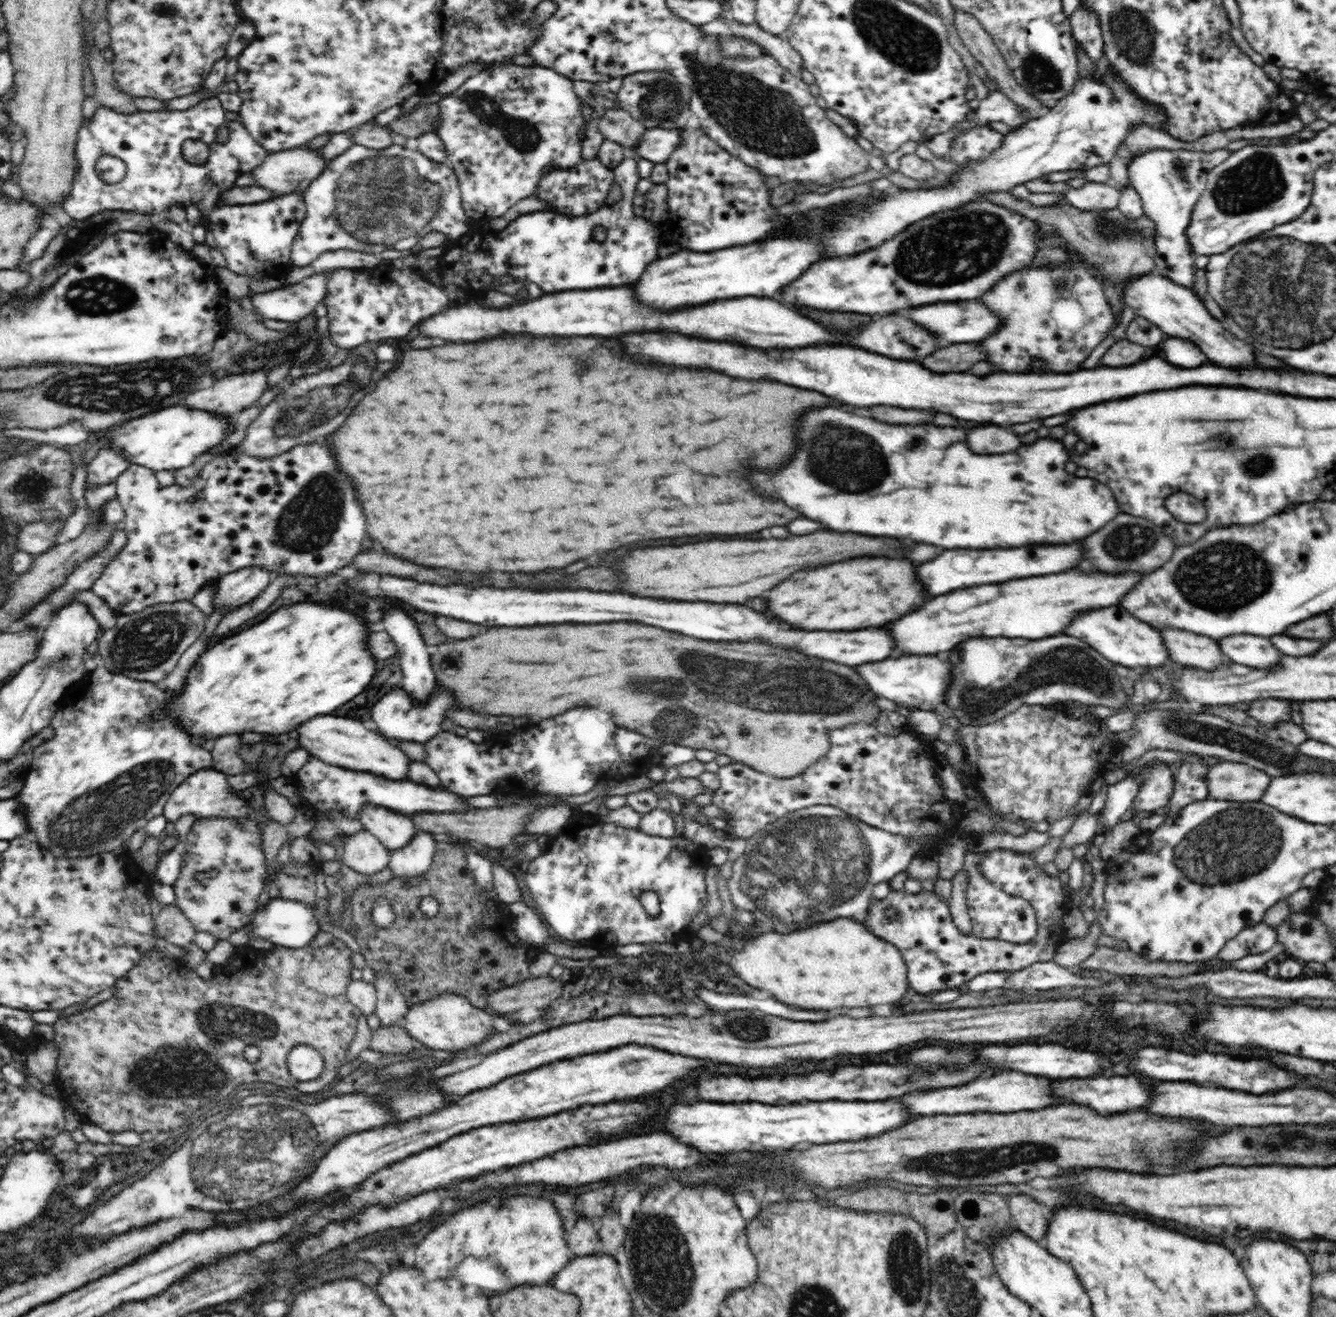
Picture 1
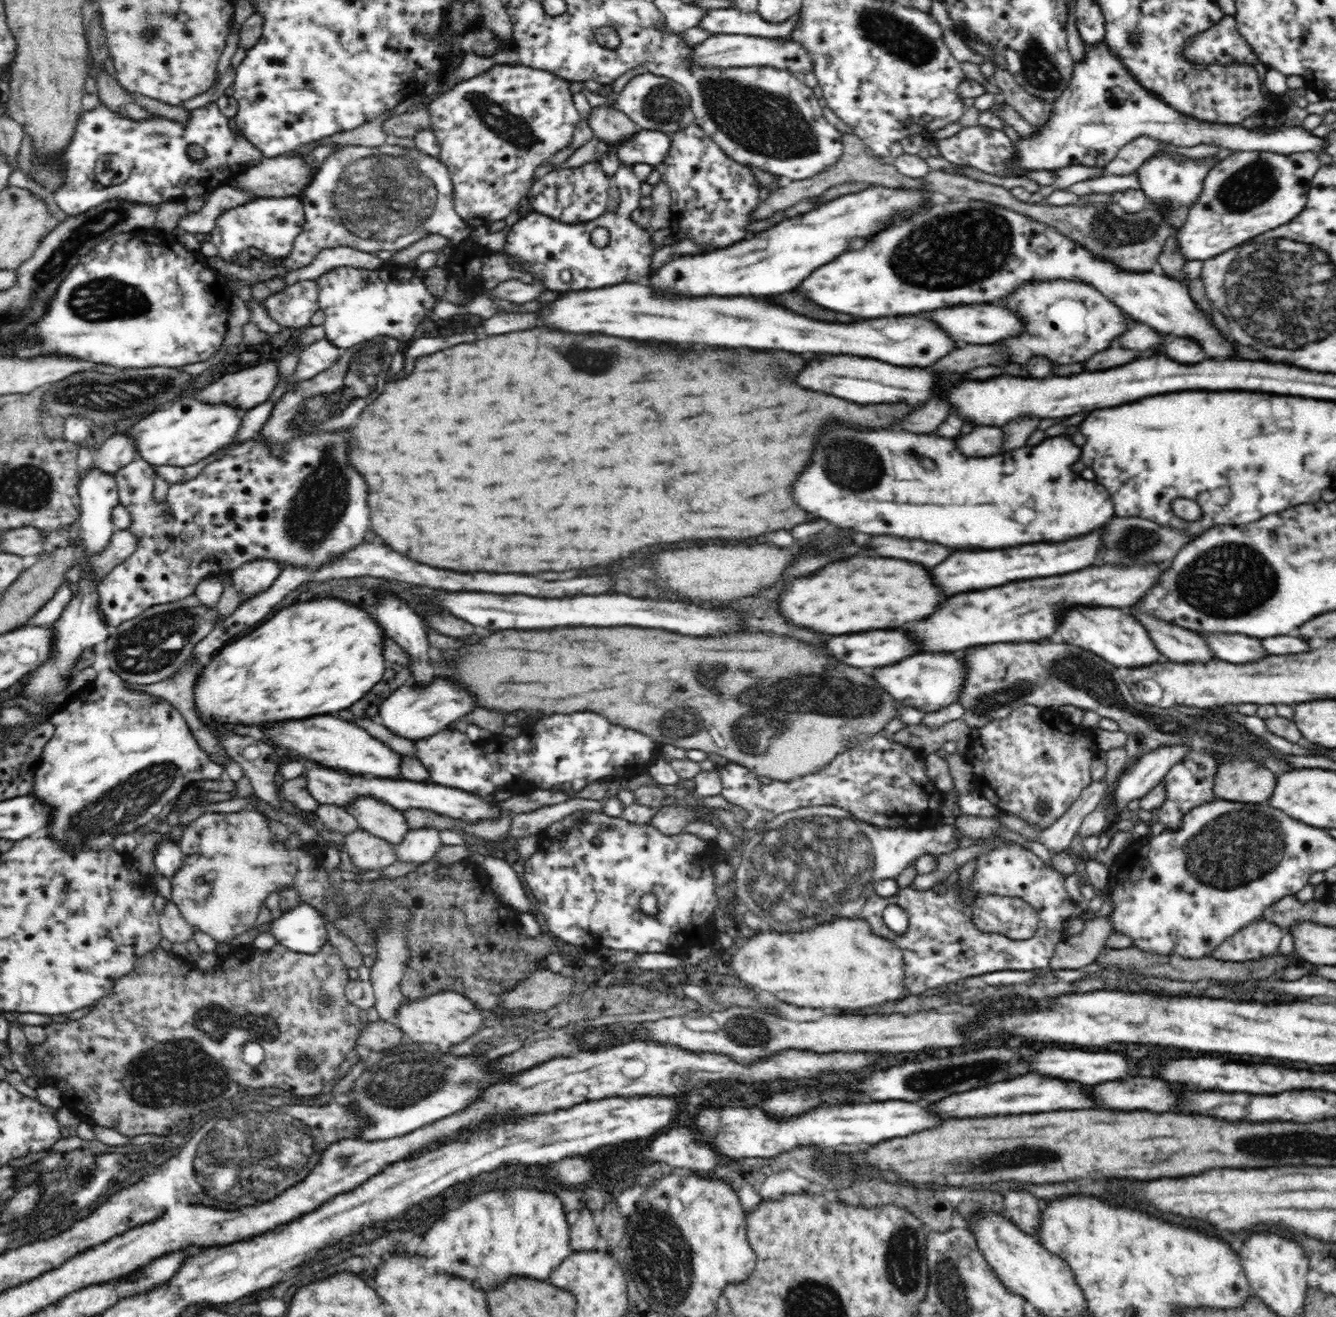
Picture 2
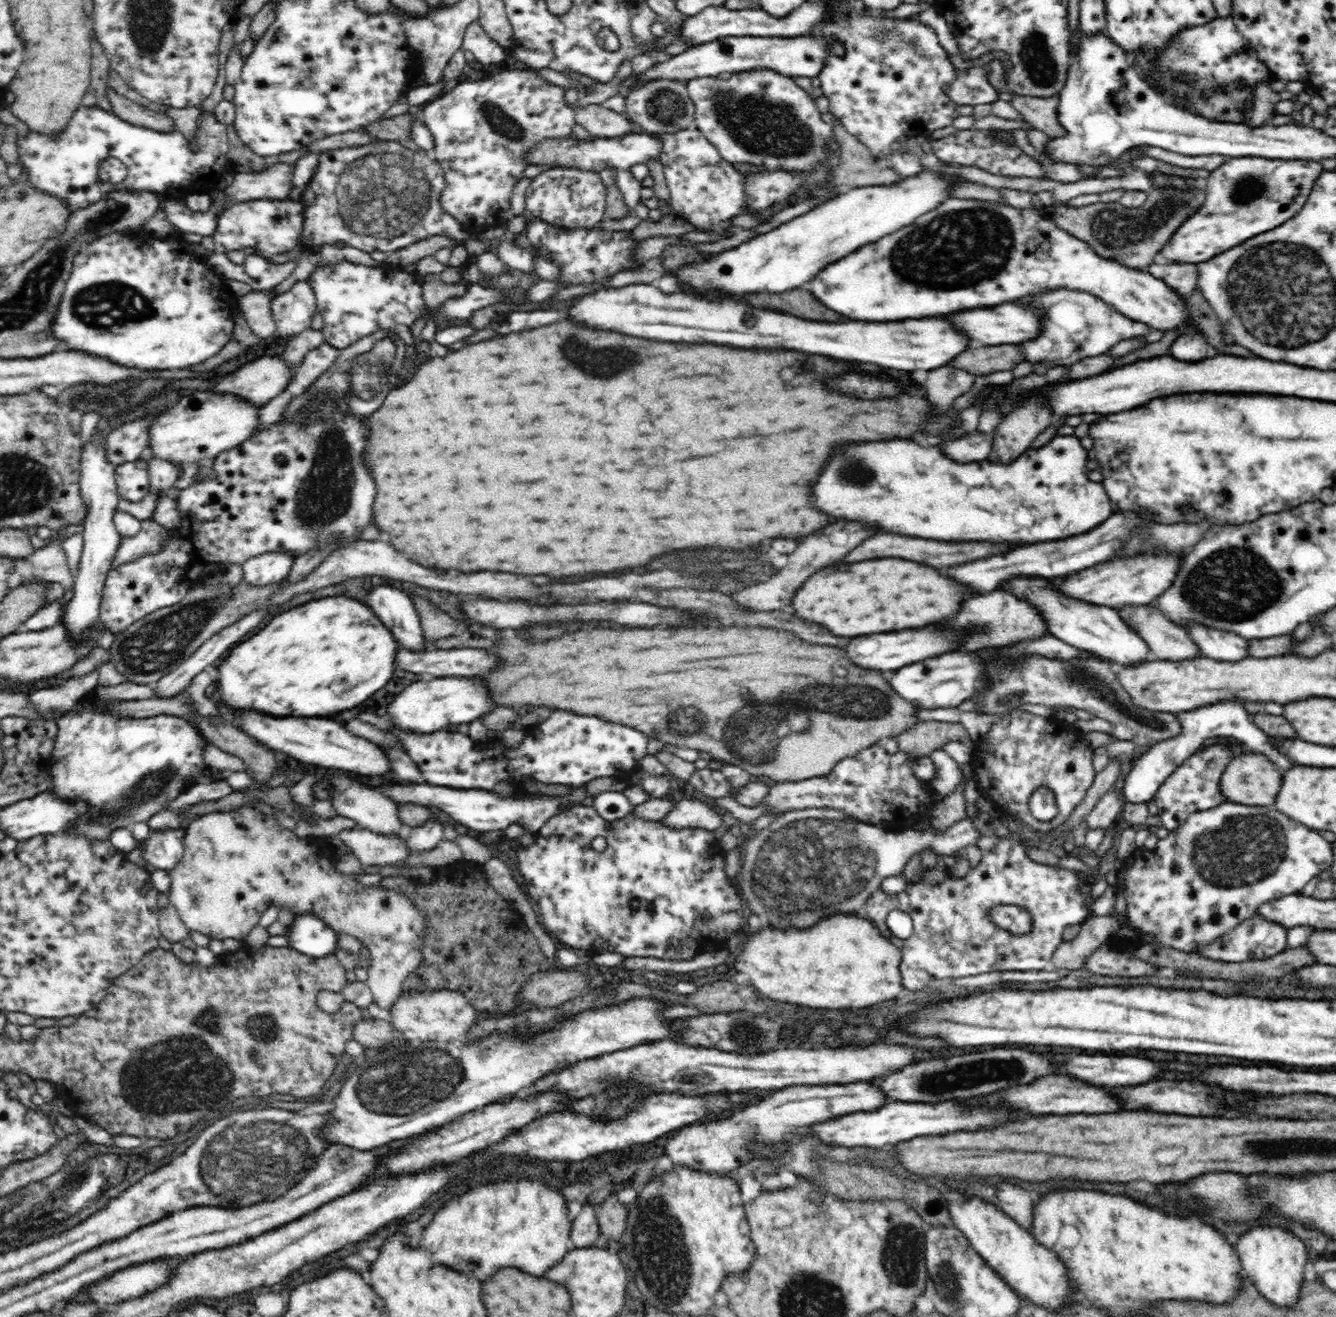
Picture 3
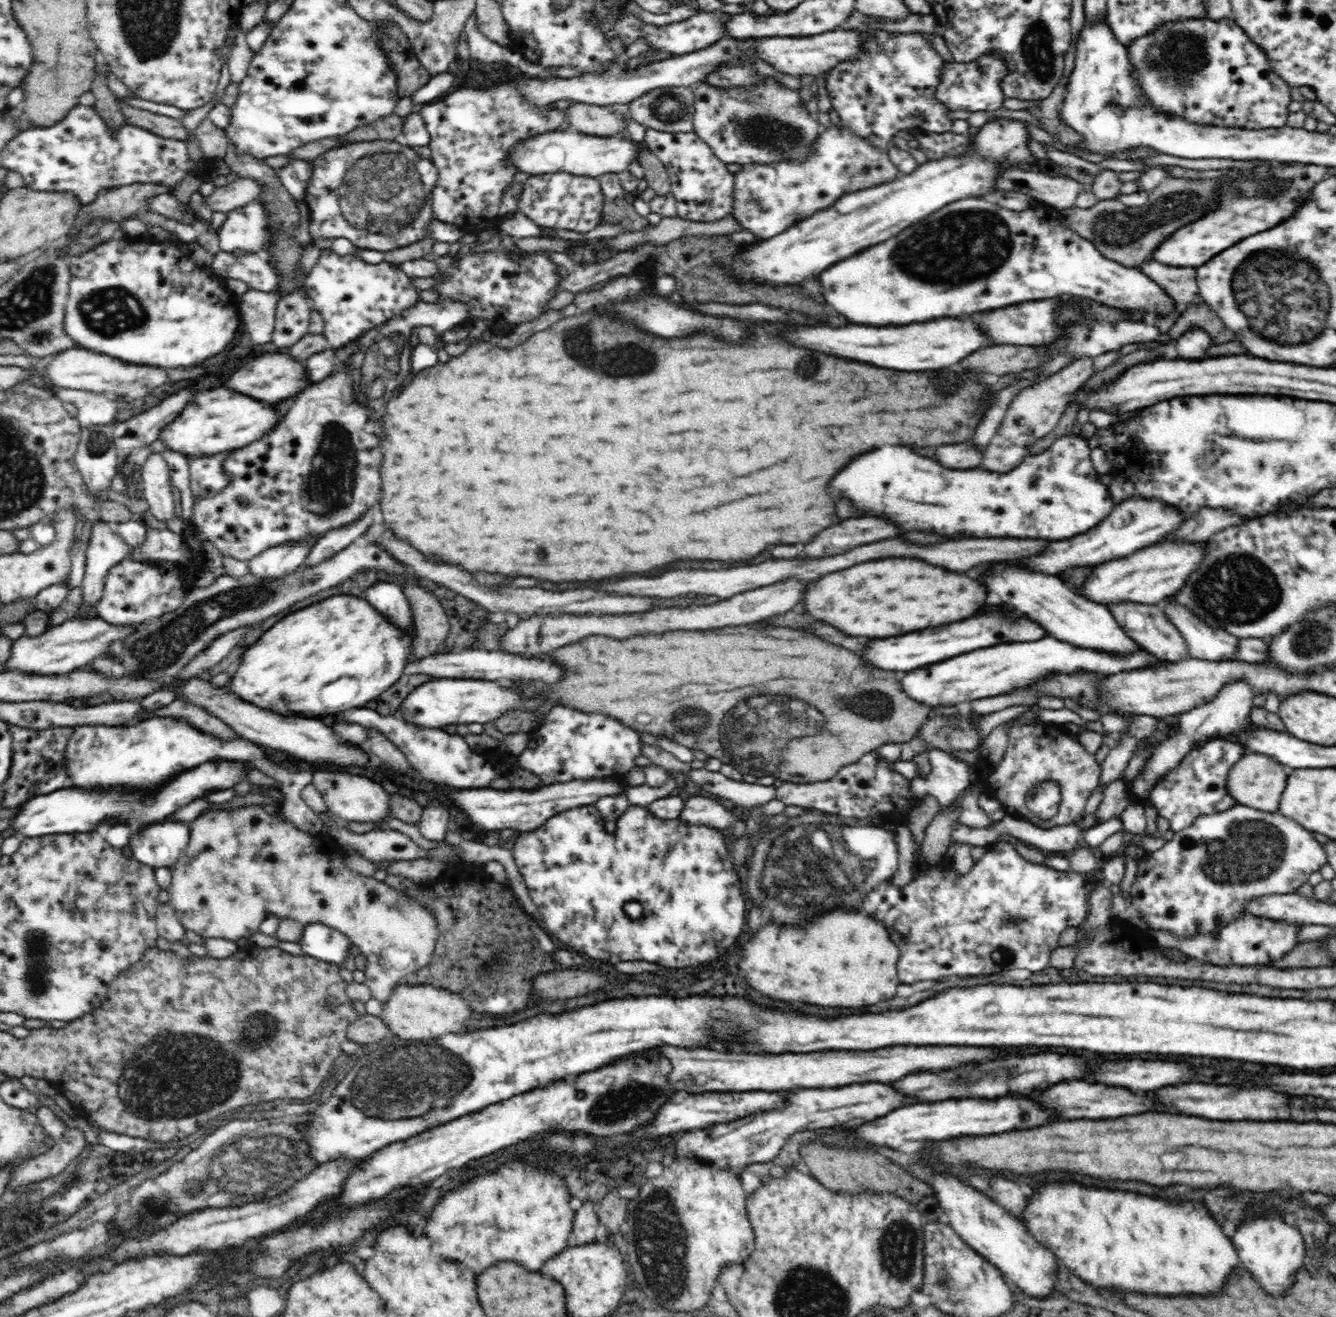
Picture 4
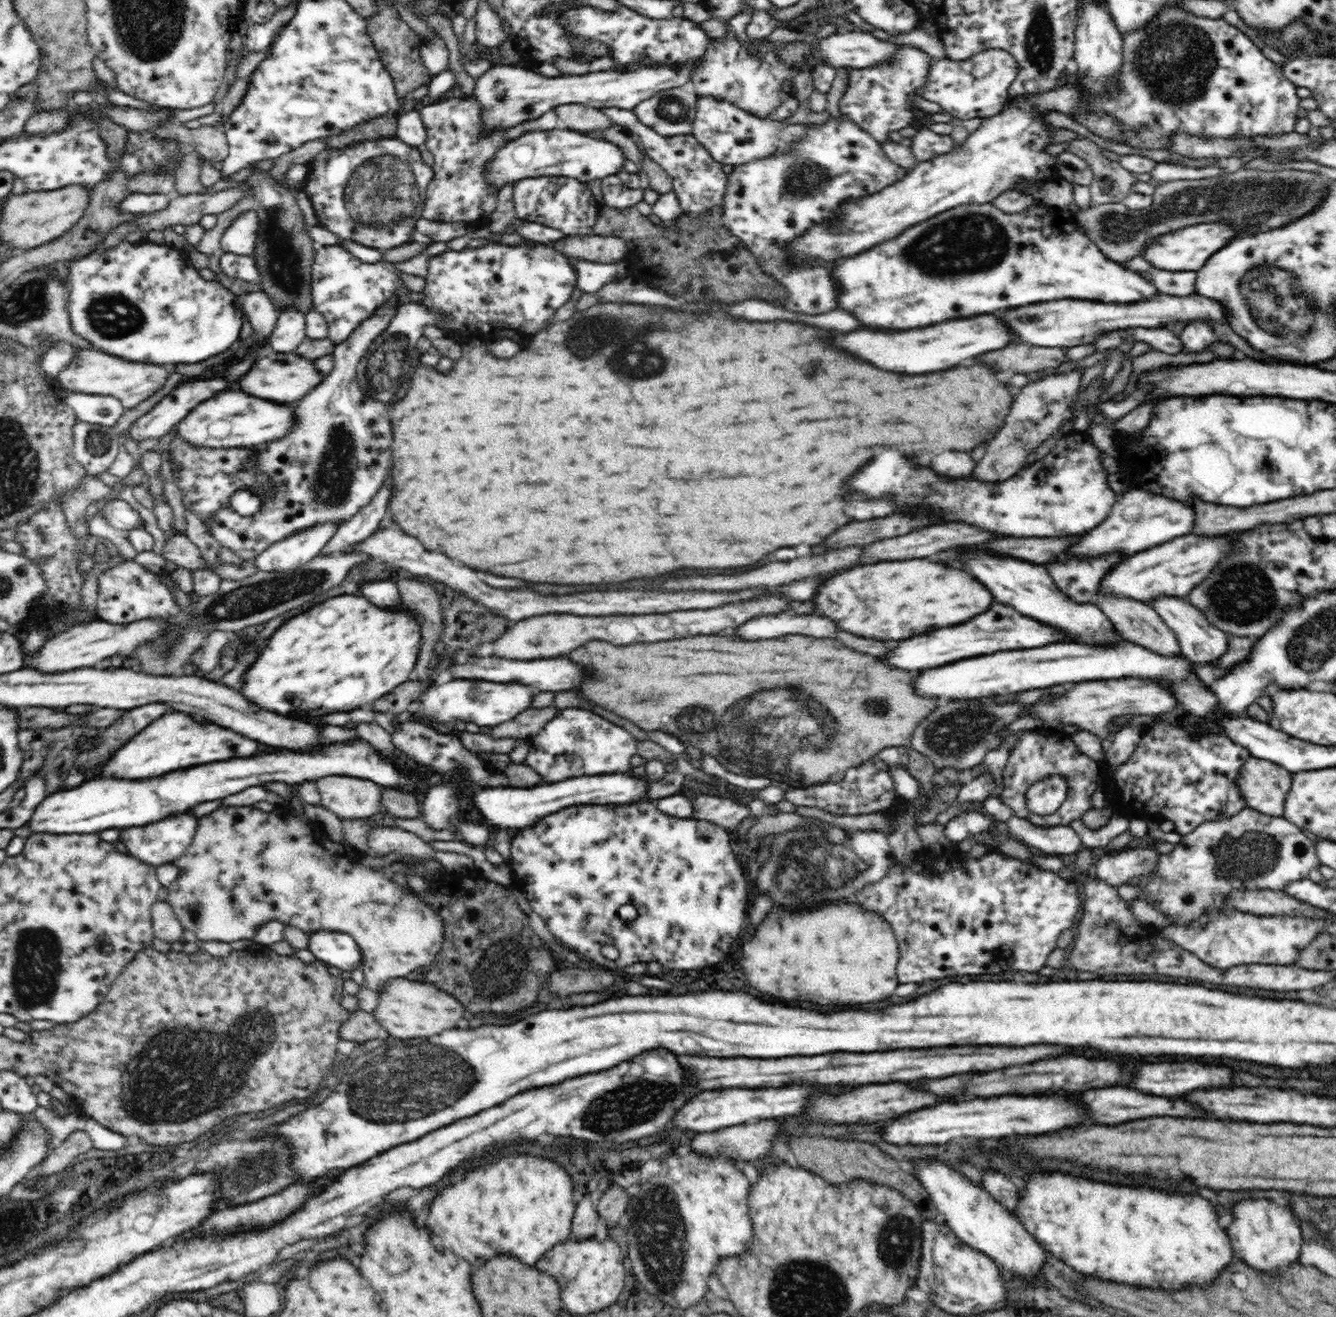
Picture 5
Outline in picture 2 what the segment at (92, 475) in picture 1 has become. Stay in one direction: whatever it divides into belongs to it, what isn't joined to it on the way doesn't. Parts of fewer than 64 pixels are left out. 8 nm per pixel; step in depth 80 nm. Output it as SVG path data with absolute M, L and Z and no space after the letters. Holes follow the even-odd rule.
M114 433L111 437L105 440L101 447L94 452L94 466L107 474L116 474L120 468L124 468L138 458L136 452L136 441L134 437L130 437L128 433Z

